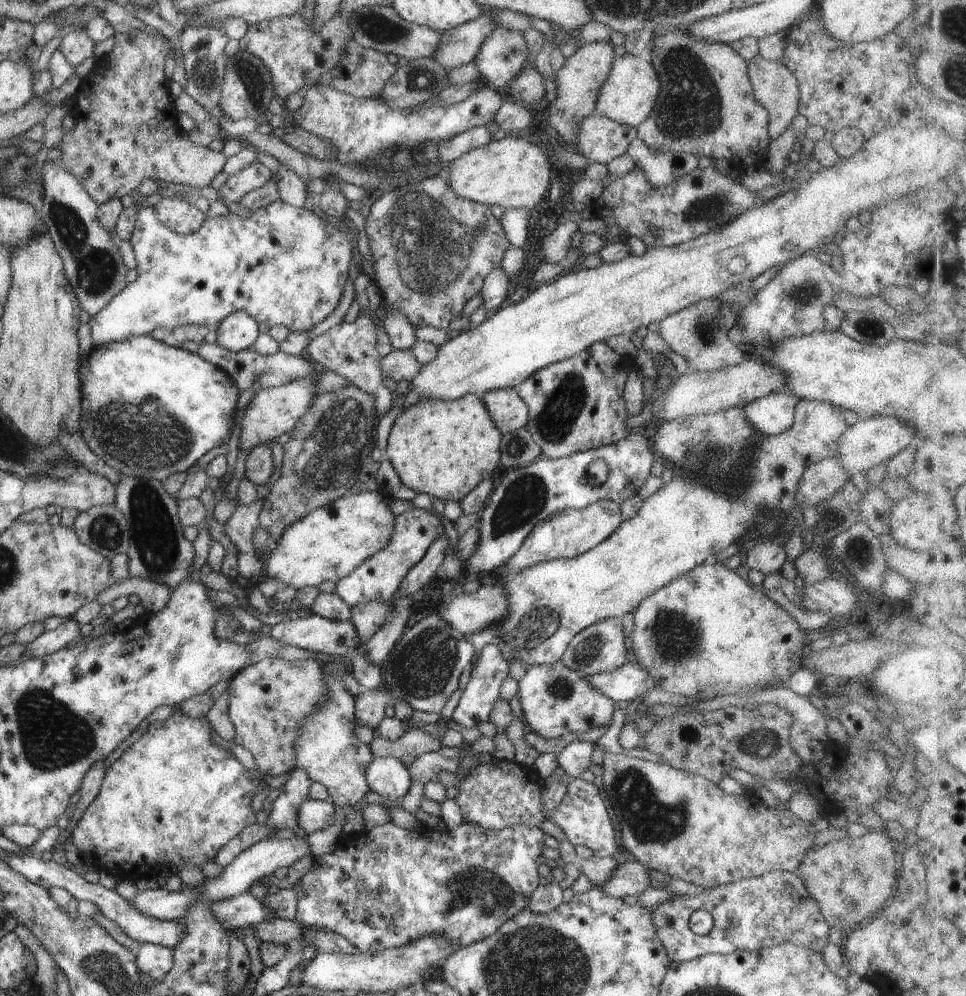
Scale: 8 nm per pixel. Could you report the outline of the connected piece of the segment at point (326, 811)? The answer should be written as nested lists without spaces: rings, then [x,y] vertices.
[[[305,798],[296,813],[297,828],[303,829],[305,834],[323,829],[332,823],[333,803],[315,801]]]

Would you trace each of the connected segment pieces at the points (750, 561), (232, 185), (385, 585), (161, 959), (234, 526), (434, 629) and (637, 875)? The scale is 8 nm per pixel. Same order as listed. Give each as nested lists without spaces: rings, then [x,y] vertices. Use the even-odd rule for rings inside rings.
[[[760,540],[759,544],[749,545],[741,553],[742,563],[749,570],[759,571],[762,575],[778,573],[783,562],[786,561],[785,550],[780,545],[772,544],[768,540]]]
[[[254,161],[240,172],[228,176],[225,184],[221,185],[216,191],[219,198],[222,198],[225,202],[239,203],[239,200],[247,192],[258,188],[269,178],[272,178],[270,171],[263,164]]]
[[[411,508],[399,516],[392,516],[388,543],[363,560],[350,574],[337,581],[334,592],[350,607],[373,600],[389,600],[409,568],[421,560],[436,536],[443,532],[441,520],[425,510]]]
[[[141,943],[134,951],[133,960],[138,972],[152,979],[164,976],[173,966],[172,950],[152,943]]]
[[[265,498],[248,506],[236,506],[231,517],[223,524],[224,533],[235,545],[238,553],[253,551],[252,532],[259,528],[259,512]]]
[[[435,613],[421,618],[402,634],[379,666],[385,690],[391,694],[392,701],[405,701],[413,711],[439,713],[458,688],[459,676],[470,664],[473,648],[464,640],[465,636],[445,624]]]
[[[639,861],[621,864],[615,868],[609,881],[599,888],[614,898],[622,899],[625,895],[637,897],[650,886],[648,870]]]

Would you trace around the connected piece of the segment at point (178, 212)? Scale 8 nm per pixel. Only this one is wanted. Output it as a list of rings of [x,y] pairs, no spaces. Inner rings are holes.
[[[161,198],[155,204],[154,212],[158,219],[171,231],[187,235],[198,230],[205,219],[193,202],[177,200],[177,198]]]

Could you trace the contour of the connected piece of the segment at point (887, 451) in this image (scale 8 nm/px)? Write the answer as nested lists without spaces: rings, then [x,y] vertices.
[[[876,415],[869,419],[859,419],[849,426],[840,437],[836,460],[848,473],[848,480],[852,474],[859,471],[867,471],[881,461],[887,460],[898,454],[908,445],[916,444],[916,435],[913,436],[913,428],[909,428],[903,420],[895,416]]]

